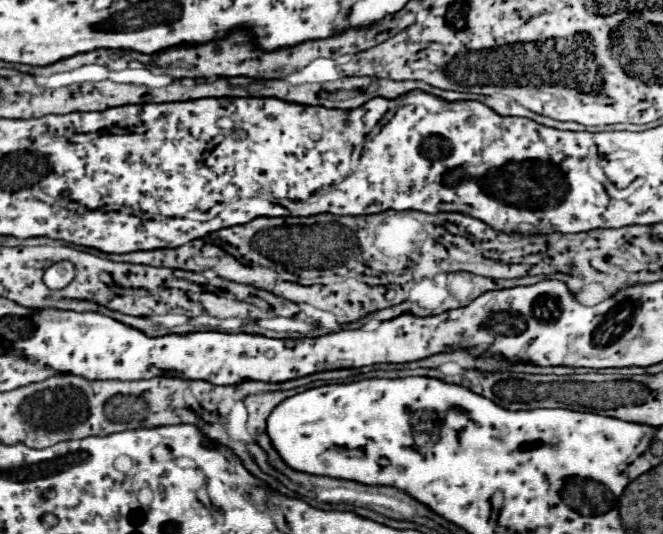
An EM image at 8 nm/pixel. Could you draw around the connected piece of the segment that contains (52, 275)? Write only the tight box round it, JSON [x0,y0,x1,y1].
[44,260,76,290]

